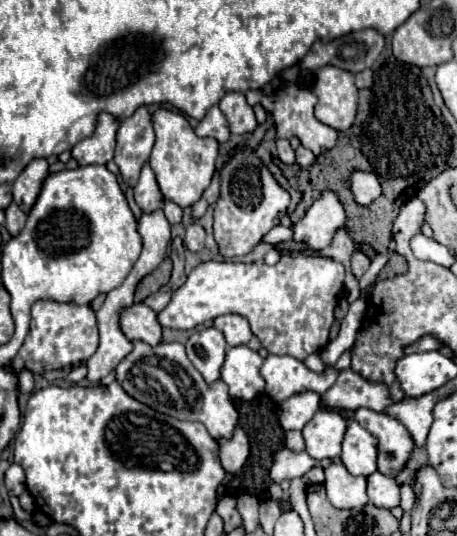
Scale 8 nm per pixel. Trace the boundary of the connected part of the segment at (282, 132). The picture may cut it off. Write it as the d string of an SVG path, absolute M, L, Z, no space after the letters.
M288 81L284 83L280 89L276 89L274 93L264 93L264 91L248 91L246 93L246 101L254 107L254 105L262 105L266 109L266 113L272 117L274 129L276 129L276 139L290 139L290 137L298 137L302 147L310 149L314 155L320 155L328 149L332 149L336 145L338 133L336 129L320 123L314 117L314 105L316 105L316 95L308 89L300 89L296 83Z

